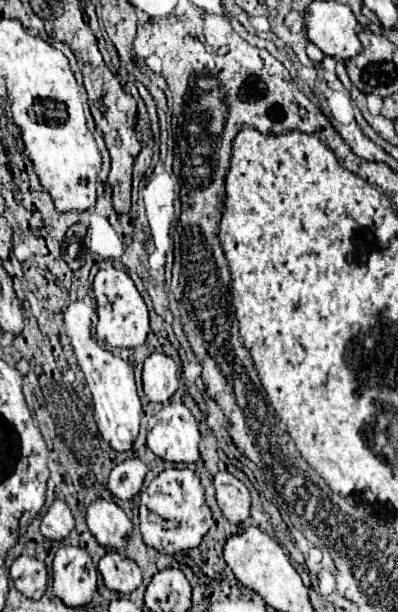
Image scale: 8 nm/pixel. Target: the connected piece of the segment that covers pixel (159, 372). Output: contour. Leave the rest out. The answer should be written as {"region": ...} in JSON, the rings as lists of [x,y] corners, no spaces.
{"region":[[[153,353],[143,365],[143,391],[149,401],[169,401],[179,387],[177,363],[165,353]]]}

